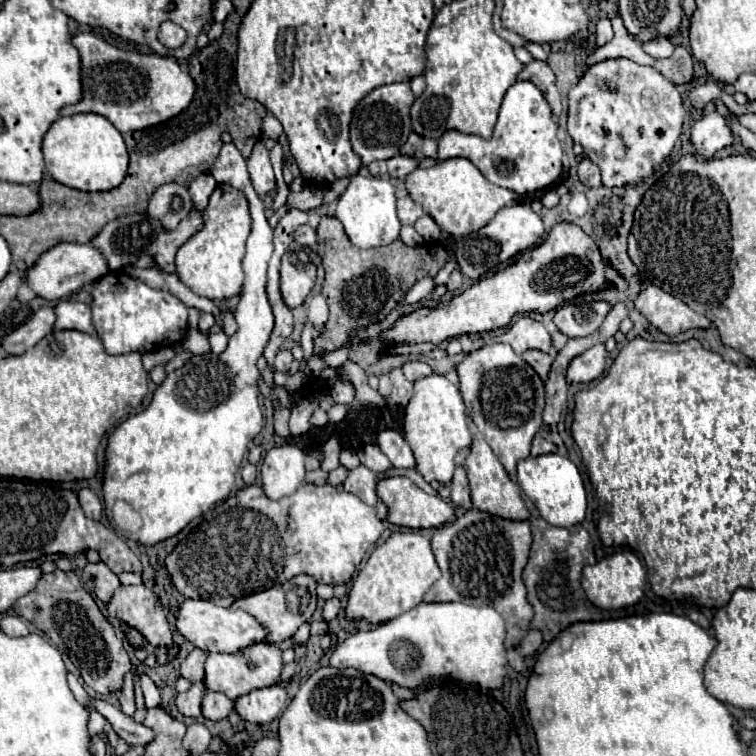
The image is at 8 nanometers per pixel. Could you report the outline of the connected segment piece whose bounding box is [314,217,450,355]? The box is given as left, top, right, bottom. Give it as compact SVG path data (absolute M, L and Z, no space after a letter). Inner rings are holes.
M322 217L316 229L318 233L318 255L326 271L322 295L330 307L330 319L318 339L314 339L314 355L330 353L348 343L358 325L372 325L384 319L408 289L422 277L434 277L440 267L448 261L448 251L442 245L420 245L408 247L400 239L384 247L360 249L350 243L342 223L336 217Z

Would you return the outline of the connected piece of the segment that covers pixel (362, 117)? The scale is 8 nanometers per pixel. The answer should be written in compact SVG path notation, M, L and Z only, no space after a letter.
M408 81L390 83L376 87L370 91L354 109L350 123L350 139L352 149L360 157L362 165L370 165L378 159L390 159L400 153L400 147L406 143L412 127L410 127L410 105L414 103L414 95L410 91Z

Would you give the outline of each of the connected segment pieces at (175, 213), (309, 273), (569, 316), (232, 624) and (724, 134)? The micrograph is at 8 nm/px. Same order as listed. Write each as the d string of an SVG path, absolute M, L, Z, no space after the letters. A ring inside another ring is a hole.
M178 183L160 185L150 197L148 215L158 219L166 231L178 227L178 223L192 211L188 189Z
M292 241L282 257L280 289L288 307L298 307L310 293L316 281L316 265L310 257L310 249Z
M590 301L590 303L568 303L556 309L554 323L568 337L584 337L594 333L602 319L608 315L610 305L606 301Z
M186 599L176 613L176 629L198 649L212 653L234 653L254 641L266 641L266 627L258 623L254 617L246 615L242 609L226 609L218 607L212 601L202 599Z
M708 113L692 125L690 141L700 157L712 159L716 155L716 151L732 145L734 135L732 135L732 129L726 125L722 115Z

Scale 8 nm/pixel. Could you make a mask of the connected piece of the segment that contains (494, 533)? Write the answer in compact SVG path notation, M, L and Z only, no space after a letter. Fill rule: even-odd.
M478 509L466 511L454 523L446 523L434 533L434 557L442 577L424 595L424 603L460 601L466 605L490 605L506 621L506 647L516 647L530 631L530 619L534 615L522 583L522 567L526 565L530 543L532 535L528 521L506 521L494 515L480 515Z

